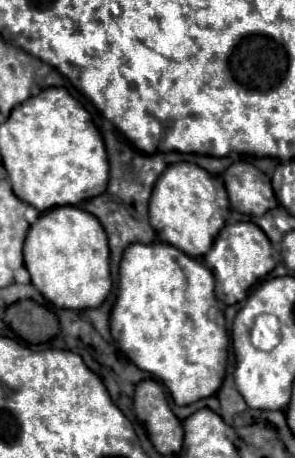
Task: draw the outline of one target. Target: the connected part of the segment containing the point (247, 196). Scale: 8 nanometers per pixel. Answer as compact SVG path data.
M236 162L232 164L226 172L224 172L224 184L228 190L228 198L230 198L230 206L242 214L250 214L250 216L262 216L266 214L272 206L276 208L278 202L274 200L274 191L270 186L270 178L260 172L256 166L248 164L248 162Z

